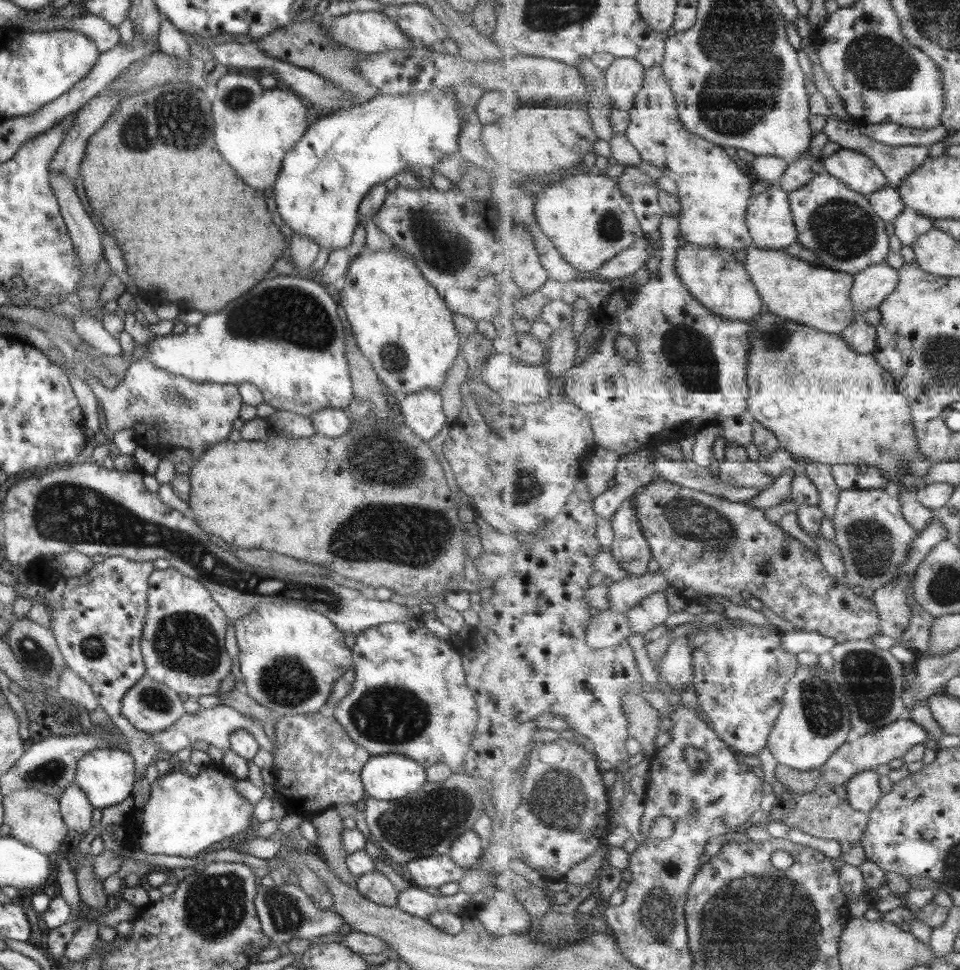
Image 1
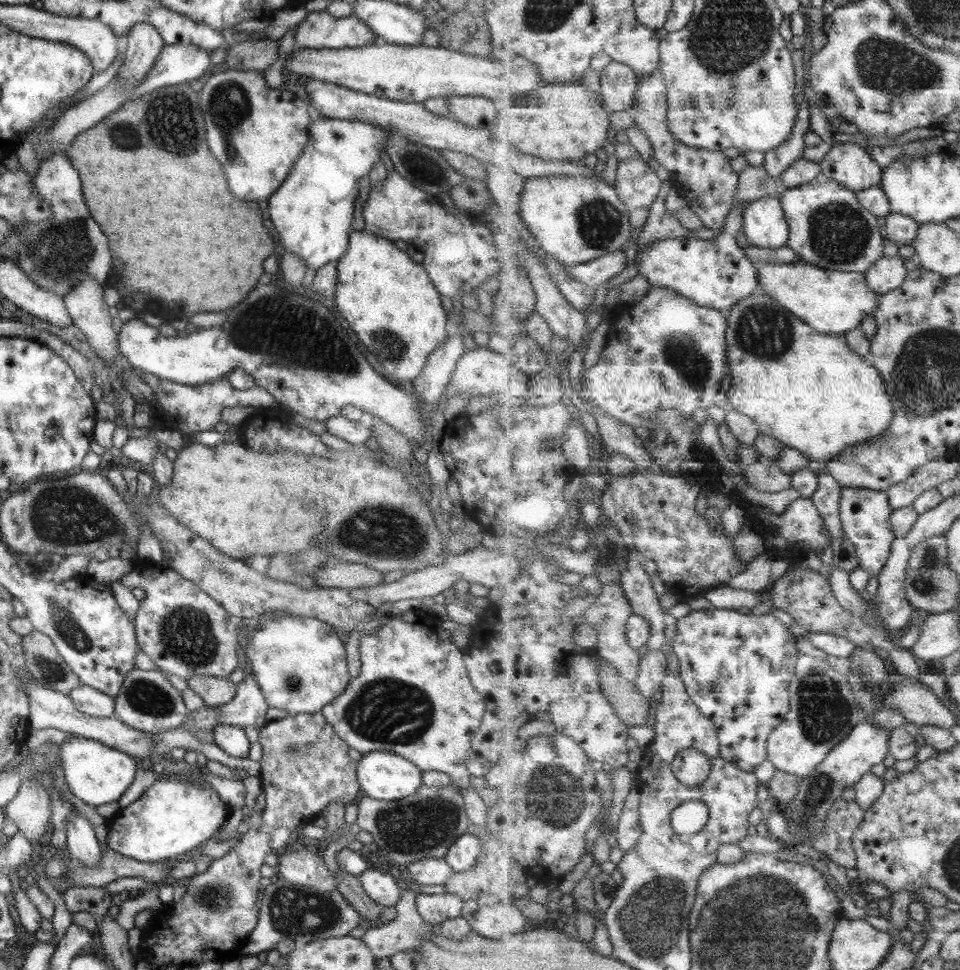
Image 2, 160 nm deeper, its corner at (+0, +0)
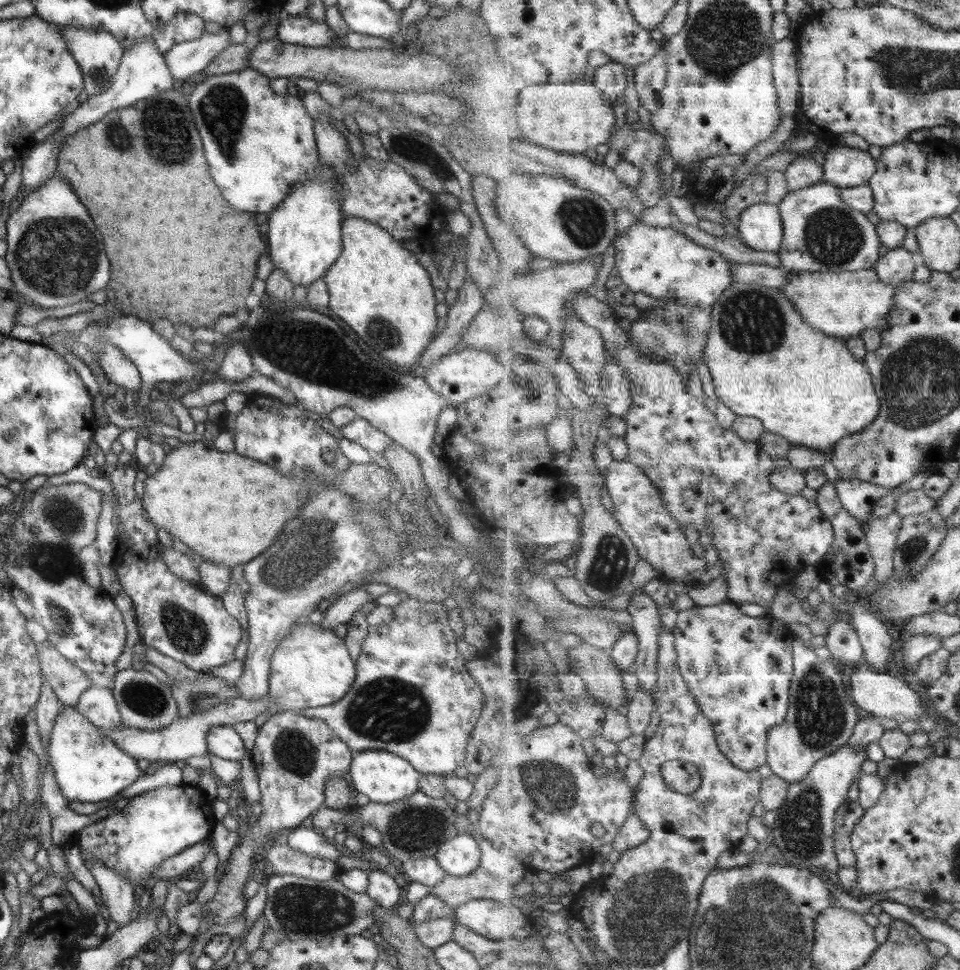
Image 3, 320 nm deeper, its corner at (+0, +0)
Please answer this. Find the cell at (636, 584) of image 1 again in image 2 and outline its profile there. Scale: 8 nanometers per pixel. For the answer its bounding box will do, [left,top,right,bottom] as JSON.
[583,582,640,681]

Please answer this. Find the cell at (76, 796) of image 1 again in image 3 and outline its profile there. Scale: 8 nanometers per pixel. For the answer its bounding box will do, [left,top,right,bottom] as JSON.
[86,858,135,927]

